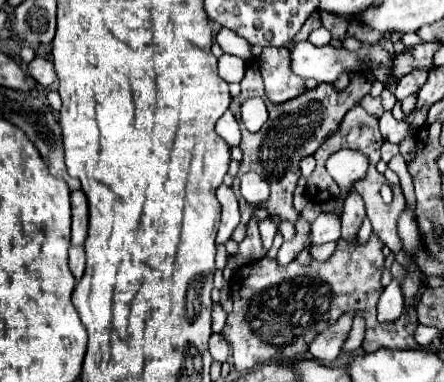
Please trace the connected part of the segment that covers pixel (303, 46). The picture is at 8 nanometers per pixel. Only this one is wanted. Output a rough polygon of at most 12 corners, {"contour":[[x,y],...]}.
{"contour":[[298,42],[292,70],[334,84],[340,74],[392,80],[394,56]]}

